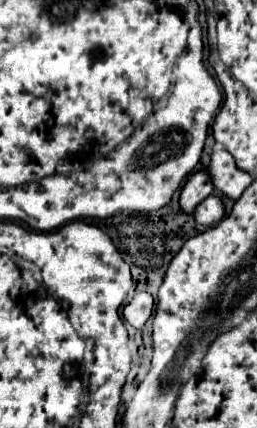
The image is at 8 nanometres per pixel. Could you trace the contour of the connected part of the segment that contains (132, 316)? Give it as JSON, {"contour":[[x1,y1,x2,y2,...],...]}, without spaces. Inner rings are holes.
{"contour":[[137,292,133,300,123,308,123,318,133,328,143,328,143,324,149,320,153,312,153,298,147,292]]}

